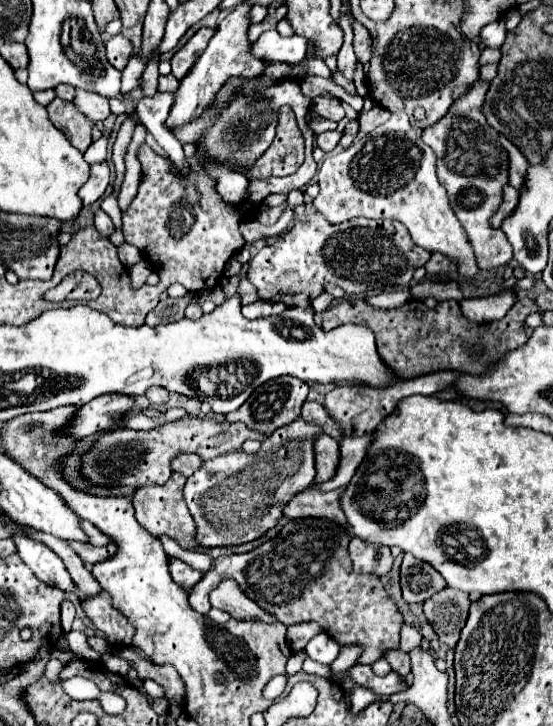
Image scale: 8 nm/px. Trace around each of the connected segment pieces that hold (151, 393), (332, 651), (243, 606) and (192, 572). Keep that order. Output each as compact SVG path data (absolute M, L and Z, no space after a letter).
M153 387L147 391L147 399L151 401L151 405L165 405L169 401L169 393L165 389Z
M319 633L317 637L313 637L307 643L305 651L313 661L323 663L323 665L331 665L339 655L339 643L333 641L327 633Z
M225 579L217 589L213 589L209 593L209 601L213 607L229 613L233 619L255 619L263 623L277 621L265 609L259 609L259 605L255 605L255 601L251 601L233 579Z
M169 557L169 573L171 573L175 583L187 585L187 587L197 585L201 581L201 577L203 577L201 571L193 569L191 565L187 565L187 563L183 563L183 561L175 559L175 557Z

